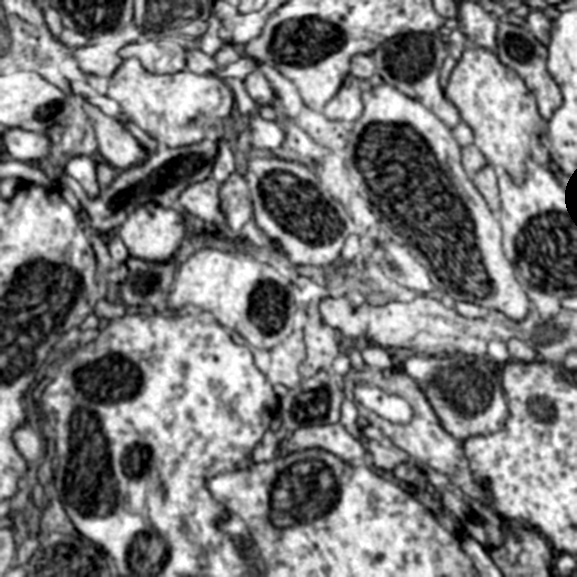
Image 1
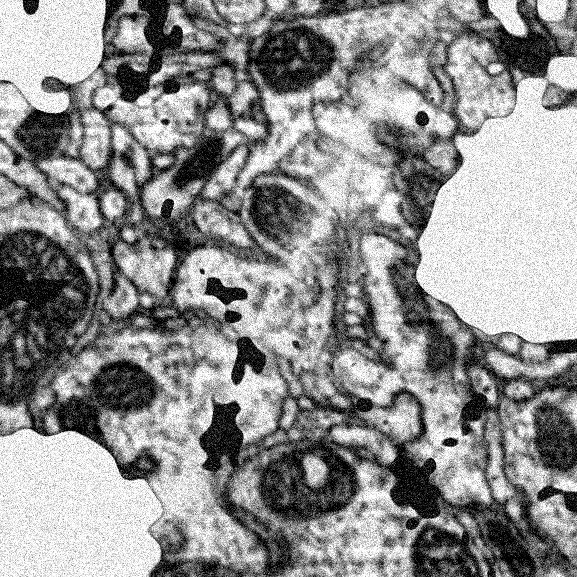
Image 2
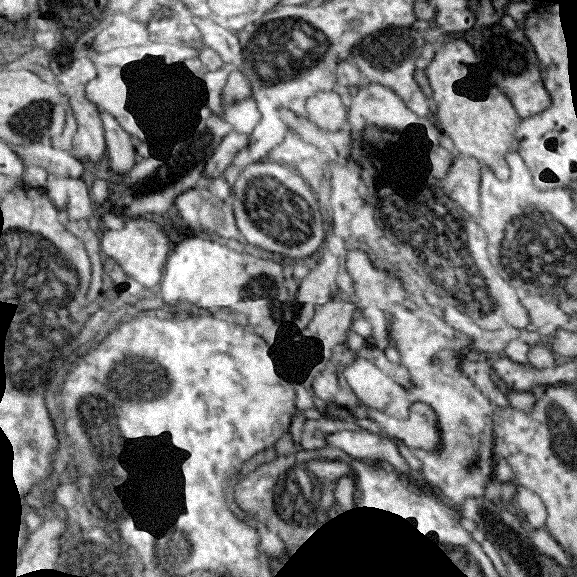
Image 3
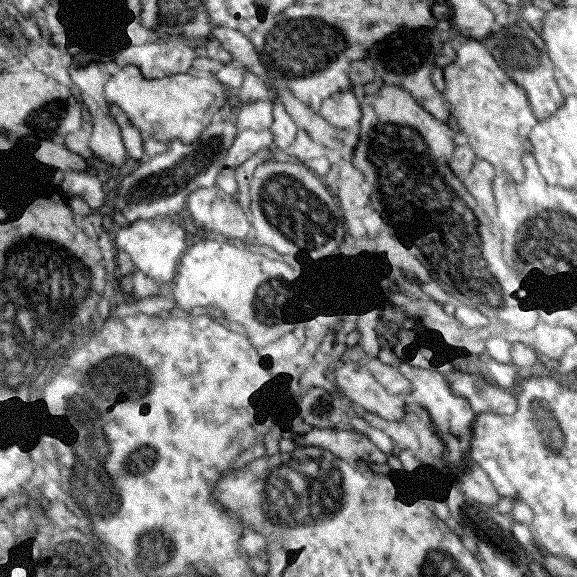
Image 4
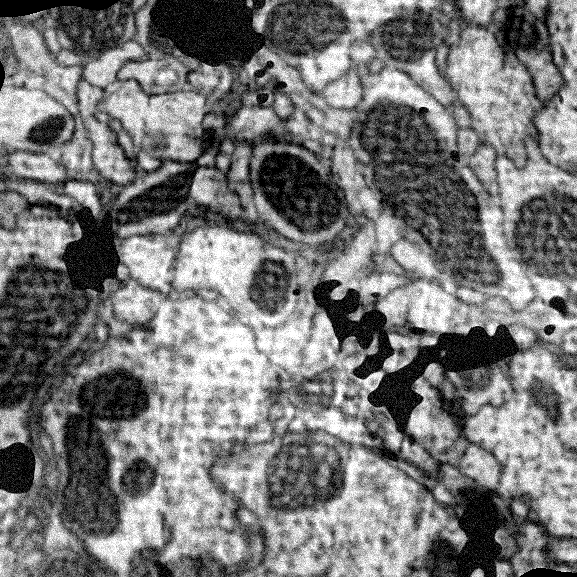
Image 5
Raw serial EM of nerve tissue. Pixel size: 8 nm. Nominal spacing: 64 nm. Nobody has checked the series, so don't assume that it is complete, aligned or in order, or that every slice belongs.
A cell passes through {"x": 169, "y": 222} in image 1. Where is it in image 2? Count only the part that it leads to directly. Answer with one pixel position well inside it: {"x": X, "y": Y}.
{"x": 150, "y": 264}

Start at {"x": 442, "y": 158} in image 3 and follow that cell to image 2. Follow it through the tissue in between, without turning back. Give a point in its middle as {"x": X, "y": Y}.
{"x": 442, "y": 155}

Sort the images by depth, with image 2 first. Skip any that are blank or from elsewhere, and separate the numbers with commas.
2, 3, 4, 5, 1

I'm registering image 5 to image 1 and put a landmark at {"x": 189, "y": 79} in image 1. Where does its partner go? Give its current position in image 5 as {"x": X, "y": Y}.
{"x": 188, "y": 96}

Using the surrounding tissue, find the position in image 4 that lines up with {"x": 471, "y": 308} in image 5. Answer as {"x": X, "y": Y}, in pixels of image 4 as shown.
{"x": 470, "y": 325}

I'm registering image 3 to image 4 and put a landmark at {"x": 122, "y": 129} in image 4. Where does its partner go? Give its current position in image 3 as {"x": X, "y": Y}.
{"x": 108, "y": 128}

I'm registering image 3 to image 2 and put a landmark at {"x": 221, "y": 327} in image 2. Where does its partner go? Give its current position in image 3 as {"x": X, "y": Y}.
{"x": 239, "y": 319}

